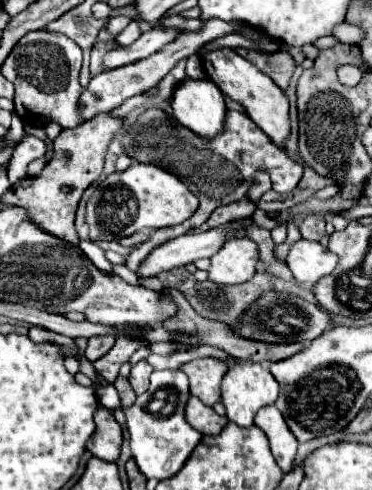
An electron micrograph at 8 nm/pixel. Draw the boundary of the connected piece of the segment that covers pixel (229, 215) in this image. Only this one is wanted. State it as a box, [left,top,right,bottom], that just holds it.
[207,197,257,227]

